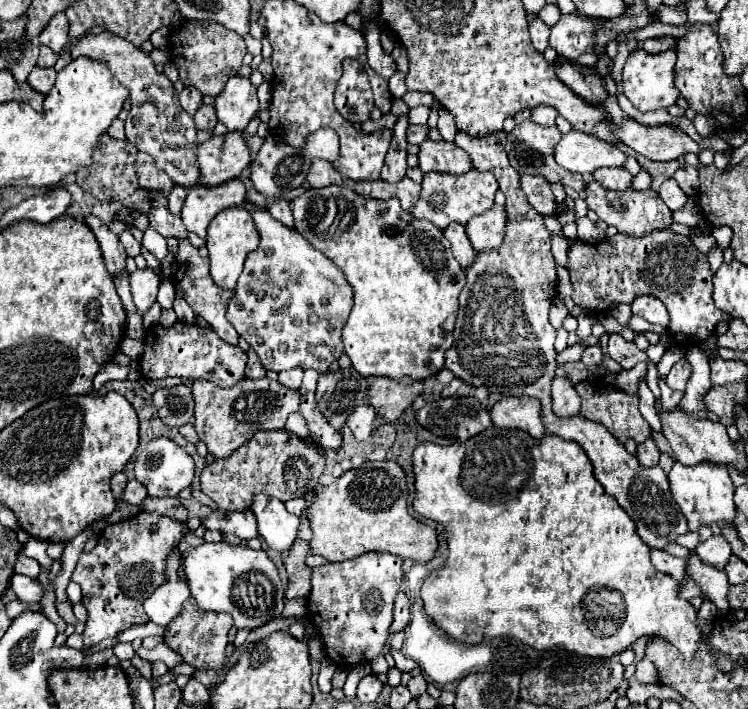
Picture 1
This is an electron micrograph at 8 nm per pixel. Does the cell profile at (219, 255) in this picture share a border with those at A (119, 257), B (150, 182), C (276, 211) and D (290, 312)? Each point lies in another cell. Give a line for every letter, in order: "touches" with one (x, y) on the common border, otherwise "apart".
A: apart
B: apart
C: apart
D: touches (254, 248)

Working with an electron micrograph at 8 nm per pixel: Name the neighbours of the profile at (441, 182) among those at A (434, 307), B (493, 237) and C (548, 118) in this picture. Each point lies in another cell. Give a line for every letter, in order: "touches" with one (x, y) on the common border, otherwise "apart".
A: touches (426, 219)
B: touches (479, 214)
C: apart

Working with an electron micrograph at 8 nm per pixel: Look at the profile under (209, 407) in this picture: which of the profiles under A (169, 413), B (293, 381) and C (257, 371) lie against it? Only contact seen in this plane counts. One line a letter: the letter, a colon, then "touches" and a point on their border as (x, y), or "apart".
A: touches (193, 400)
B: touches (287, 386)
C: touches (255, 378)

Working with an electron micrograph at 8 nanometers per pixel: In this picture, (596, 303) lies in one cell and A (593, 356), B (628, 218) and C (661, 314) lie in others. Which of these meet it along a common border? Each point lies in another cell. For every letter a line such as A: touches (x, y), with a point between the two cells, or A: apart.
A: apart
B: touches (641, 235)
C: touches (658, 299)

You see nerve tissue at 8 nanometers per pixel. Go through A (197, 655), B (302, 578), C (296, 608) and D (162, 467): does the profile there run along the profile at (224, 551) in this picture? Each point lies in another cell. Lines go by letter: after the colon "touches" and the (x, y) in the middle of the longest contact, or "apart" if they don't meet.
A: touches (212, 611)
B: touches (284, 589)
C: touches (282, 606)
D: apart

